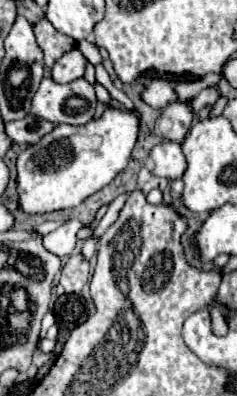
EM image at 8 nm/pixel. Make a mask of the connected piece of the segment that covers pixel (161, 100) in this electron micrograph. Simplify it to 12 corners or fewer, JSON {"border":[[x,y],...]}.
{"border":[[154,77],[142,101],[154,109],[178,101],[170,81]]}

